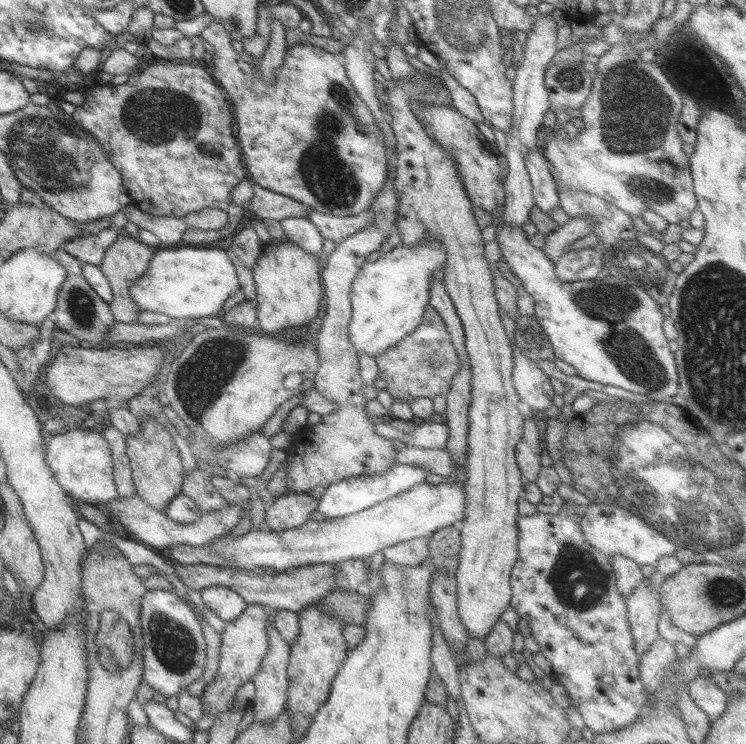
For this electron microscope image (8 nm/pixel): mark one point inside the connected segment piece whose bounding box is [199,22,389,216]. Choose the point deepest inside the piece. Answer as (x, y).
(307, 136)

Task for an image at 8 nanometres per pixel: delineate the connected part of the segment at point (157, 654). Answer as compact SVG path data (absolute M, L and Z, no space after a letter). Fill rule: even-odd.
M146 590L138 616L142 645L142 681L157 694L170 697L202 675L206 646L194 610L167 590Z

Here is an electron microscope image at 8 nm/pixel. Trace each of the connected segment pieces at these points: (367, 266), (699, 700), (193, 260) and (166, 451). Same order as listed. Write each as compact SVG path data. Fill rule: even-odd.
M423 241L406 247L396 245L386 253L379 254L373 262L365 262L357 271L350 286L351 316L347 327L350 345L357 353L367 353L373 358L386 348L393 346L409 334L421 322L428 306L428 292L432 280L440 280L440 270L445 262L445 251L437 241Z
M693 677L687 682L686 689L695 706L705 711L712 719L719 718L725 712L727 696L715 686L710 677Z
M176 246L160 247L149 259L146 271L129 287L128 293L139 312L157 312L176 319L207 318L222 311L223 302L240 290L235 269L224 250Z
M151 416L138 418L140 429L126 439L124 452L130 468L134 494L139 496L145 505L155 509L155 511L163 512L165 507L169 505L169 501L180 494L183 475L180 458L177 455L172 436L162 425L162 418Z

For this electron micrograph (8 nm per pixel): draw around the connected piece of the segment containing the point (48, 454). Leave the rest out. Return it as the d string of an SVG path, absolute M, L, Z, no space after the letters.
M97 428L68 430L62 434L51 434L44 440L44 459L57 486L75 500L76 503L107 505L117 501L115 485L112 479L112 455L107 441Z

